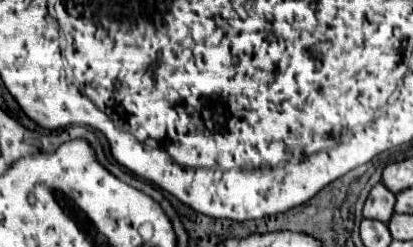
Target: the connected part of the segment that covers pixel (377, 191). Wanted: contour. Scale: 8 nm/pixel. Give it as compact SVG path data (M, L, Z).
M376 183L364 203L362 215L366 219L378 219L378 221L388 221L388 217L394 215L394 201L396 195L386 191L386 187L382 183Z

